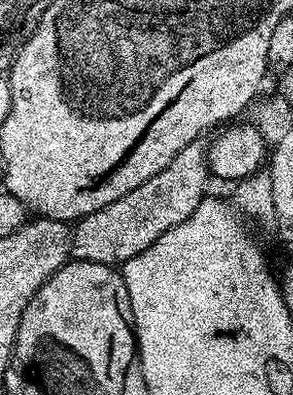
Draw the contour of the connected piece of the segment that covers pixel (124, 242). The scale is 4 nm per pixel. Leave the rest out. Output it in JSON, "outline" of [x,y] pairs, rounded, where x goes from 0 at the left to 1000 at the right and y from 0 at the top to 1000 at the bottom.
{"outline":[[[700,347],[669,352],[614,380],[577,420],[526,441],[509,458],[485,461],[468,478],[437,484],[348,534],[324,534],[256,559],[239,587],[242,656],[410,673],[505,630],[567,582],[631,559],[672,529],[710,481],[710,367]]]}

